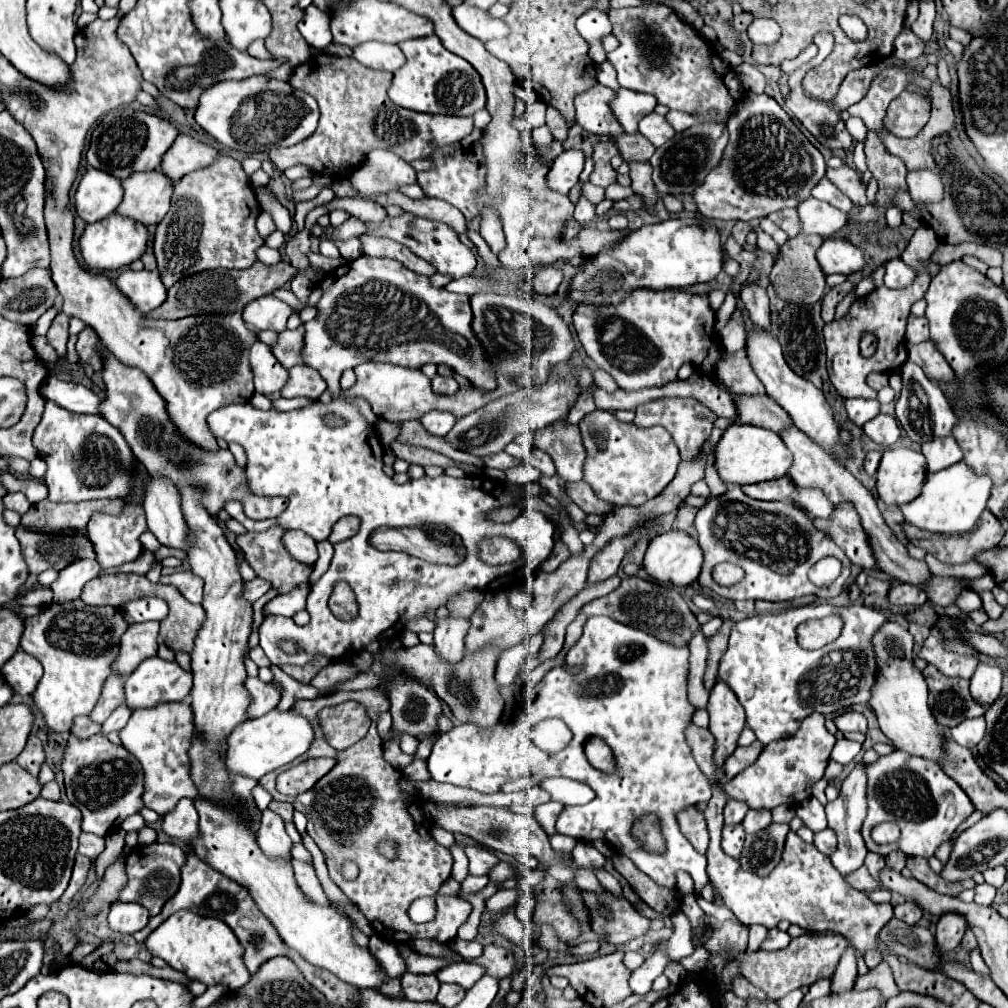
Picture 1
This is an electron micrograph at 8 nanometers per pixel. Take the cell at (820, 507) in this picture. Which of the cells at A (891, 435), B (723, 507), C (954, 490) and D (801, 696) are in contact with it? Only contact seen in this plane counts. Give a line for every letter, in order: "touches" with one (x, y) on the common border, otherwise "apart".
A: apart
B: touches (802, 508)
C: apart
D: apart

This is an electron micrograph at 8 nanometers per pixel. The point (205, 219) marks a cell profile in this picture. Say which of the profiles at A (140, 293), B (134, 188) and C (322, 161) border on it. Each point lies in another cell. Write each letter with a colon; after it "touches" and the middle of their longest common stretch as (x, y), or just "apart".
A: touches (161, 279)
B: touches (169, 204)
C: apart

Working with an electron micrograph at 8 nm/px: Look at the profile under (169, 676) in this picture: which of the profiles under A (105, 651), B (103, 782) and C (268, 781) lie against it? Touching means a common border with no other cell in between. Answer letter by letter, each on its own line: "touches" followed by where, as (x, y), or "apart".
A: apart
B: apart
C: apart

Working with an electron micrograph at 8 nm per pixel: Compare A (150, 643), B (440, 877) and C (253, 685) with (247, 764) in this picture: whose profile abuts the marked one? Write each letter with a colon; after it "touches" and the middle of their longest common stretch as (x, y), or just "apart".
A: apart
B: touches (311, 723)
C: touches (262, 714)

